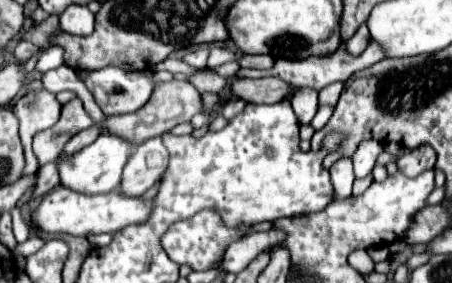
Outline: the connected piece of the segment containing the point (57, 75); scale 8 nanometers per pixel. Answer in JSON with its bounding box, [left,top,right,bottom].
[42,65,106,121]

